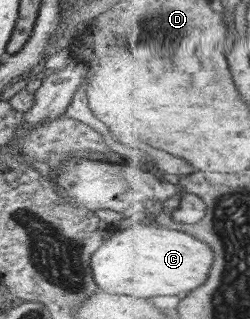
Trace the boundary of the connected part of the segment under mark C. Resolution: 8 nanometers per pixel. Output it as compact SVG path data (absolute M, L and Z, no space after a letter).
M131 225L111 235L99 251L89 257L89 267L95 285L105 293L159 297L189 293L201 287L210 278L215 261L213 249L193 235L159 225Z

